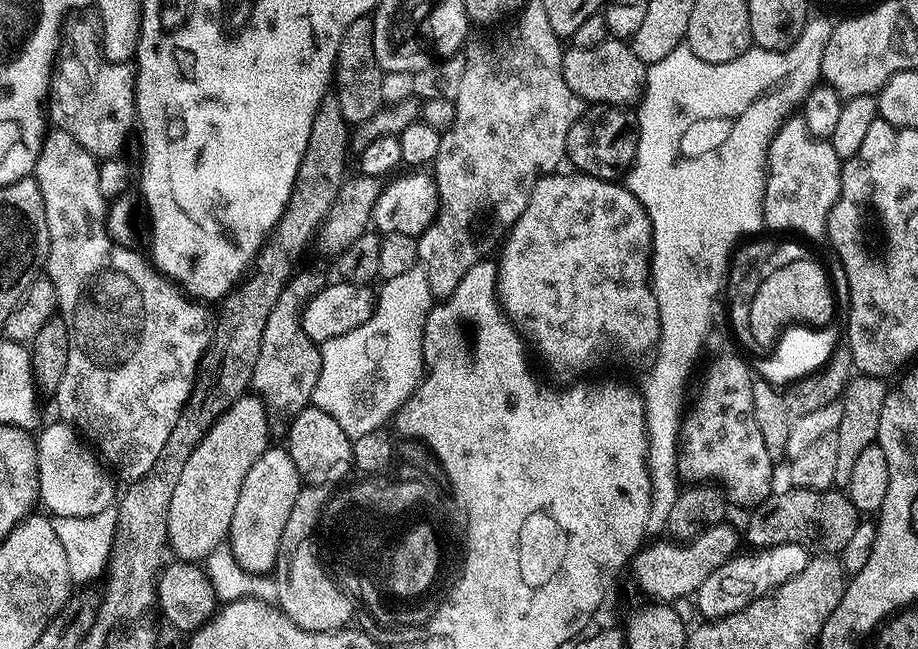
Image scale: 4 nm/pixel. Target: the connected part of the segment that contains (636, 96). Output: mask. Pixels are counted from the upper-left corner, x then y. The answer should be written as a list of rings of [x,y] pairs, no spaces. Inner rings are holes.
[[[607,39],[590,50],[582,50],[571,46],[563,49],[562,78],[566,78],[566,86],[574,90],[574,94],[580,96],[581,101],[593,104],[618,104],[632,106],[639,101],[644,94],[644,80],[648,77],[647,67],[640,61],[638,54],[634,54],[631,43]]]

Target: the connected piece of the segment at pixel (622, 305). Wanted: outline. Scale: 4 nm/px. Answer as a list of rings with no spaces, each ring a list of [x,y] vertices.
[[[553,174],[551,176],[541,176],[536,181],[534,190],[530,194],[530,202],[526,202],[526,210],[522,210],[522,214],[518,218],[518,222],[512,225],[510,231],[507,233],[508,241],[504,244],[504,250],[500,254],[500,260],[498,259],[498,271],[496,273],[496,294],[500,307],[503,309],[505,316],[517,329],[531,343],[536,343],[540,347],[541,352],[554,364],[557,364],[560,368],[573,368],[576,372],[584,372],[587,368],[604,368],[607,364],[640,364],[644,359],[647,361],[649,357],[653,355],[656,343],[660,341],[660,319],[658,318],[658,304],[652,293],[652,286],[650,283],[650,251],[652,247],[652,223],[649,222],[648,215],[640,203],[632,197],[631,192],[623,183],[613,182],[611,180],[599,180],[593,176],[585,176],[583,174],[571,174],[572,176],[560,176],[561,174]]]

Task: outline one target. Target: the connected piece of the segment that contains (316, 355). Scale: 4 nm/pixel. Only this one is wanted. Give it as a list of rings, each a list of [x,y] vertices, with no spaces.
[[[303,268],[292,273],[282,294],[278,294],[278,302],[274,302],[274,310],[270,310],[270,318],[266,318],[266,330],[262,330],[262,350],[258,350],[258,362],[252,375],[251,387],[268,407],[269,417],[273,421],[290,422],[301,410],[309,407],[320,377],[320,348],[305,334],[300,318],[308,299],[324,289],[326,277],[320,268]]]

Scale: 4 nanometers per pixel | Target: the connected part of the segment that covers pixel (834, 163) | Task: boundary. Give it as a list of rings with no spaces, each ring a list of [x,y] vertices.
[[[792,114],[785,119],[777,130],[776,135],[768,141],[768,155],[766,159],[766,175],[764,177],[764,222],[770,229],[777,228],[786,234],[801,232],[804,236],[816,240],[828,231],[828,215],[834,202],[840,196],[840,169],[842,161],[838,154],[834,154],[834,146],[824,138],[810,134],[803,115]]]

